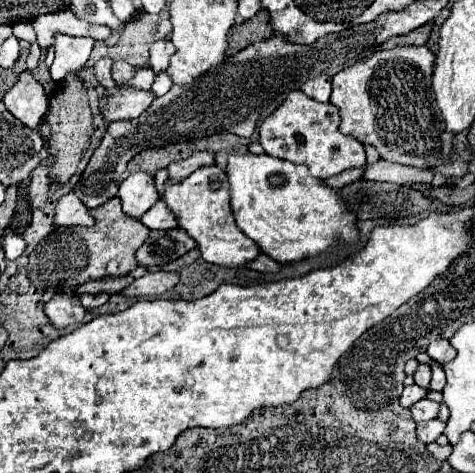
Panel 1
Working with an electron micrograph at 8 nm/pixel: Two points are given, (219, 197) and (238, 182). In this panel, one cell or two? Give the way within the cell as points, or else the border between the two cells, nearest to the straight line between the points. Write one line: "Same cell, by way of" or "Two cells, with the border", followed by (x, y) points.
Two cells, with the border (226, 170), (229, 182), (230, 206), (235, 223), (249, 239), (257, 243), (262, 252)

